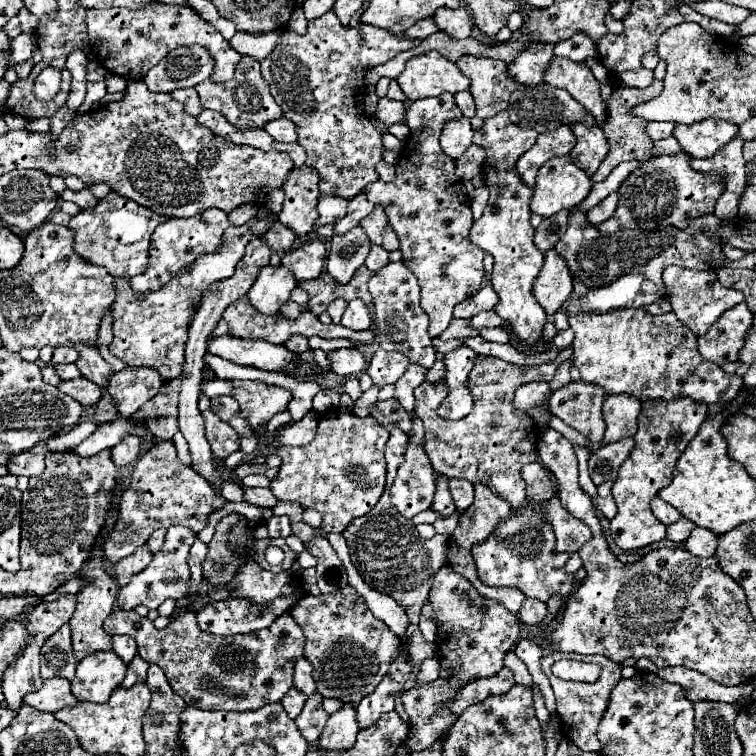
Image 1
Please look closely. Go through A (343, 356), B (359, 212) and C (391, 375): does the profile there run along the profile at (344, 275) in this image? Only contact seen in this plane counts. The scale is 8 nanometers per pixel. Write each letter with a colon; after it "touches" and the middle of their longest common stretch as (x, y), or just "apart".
A: apart
B: touches (347, 231)
C: apart

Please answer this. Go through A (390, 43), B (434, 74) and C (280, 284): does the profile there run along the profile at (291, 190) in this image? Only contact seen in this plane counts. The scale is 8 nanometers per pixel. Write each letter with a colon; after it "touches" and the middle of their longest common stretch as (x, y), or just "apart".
A: touches (317, 174)
B: apart
C: apart

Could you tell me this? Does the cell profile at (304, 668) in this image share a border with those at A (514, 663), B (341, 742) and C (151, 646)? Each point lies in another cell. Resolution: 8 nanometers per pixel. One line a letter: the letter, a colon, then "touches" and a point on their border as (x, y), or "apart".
A: apart
B: apart
C: touches (293, 669)

